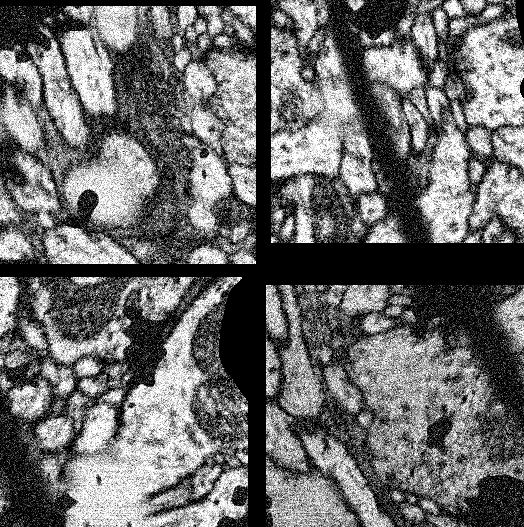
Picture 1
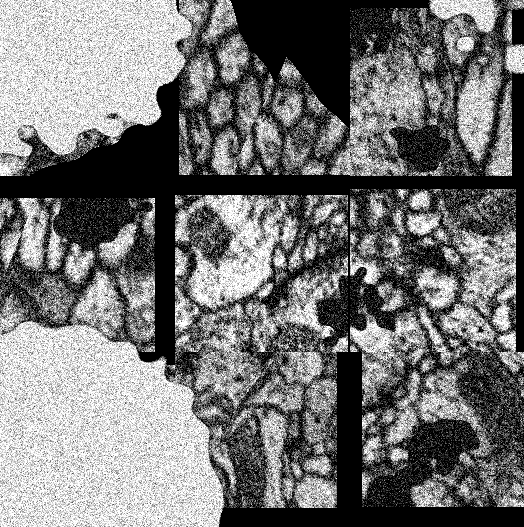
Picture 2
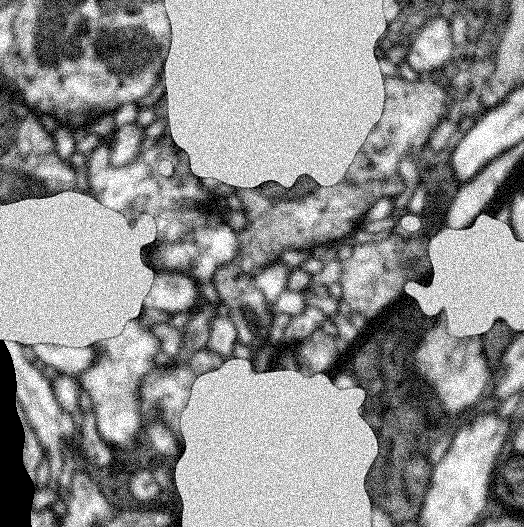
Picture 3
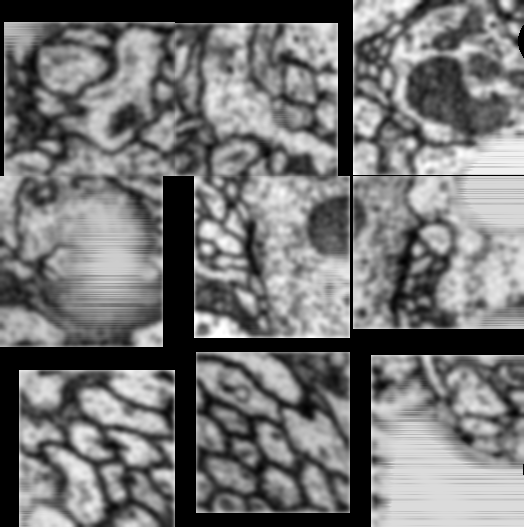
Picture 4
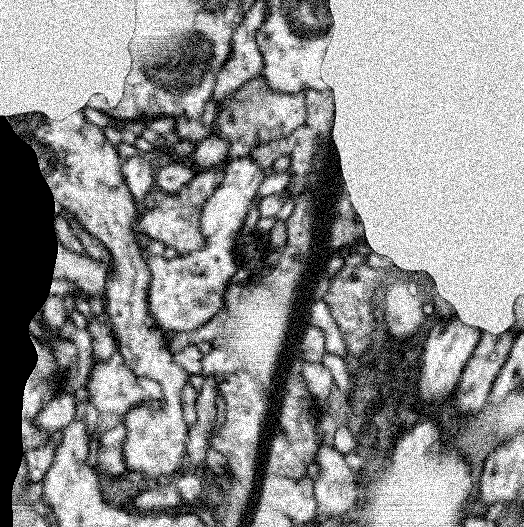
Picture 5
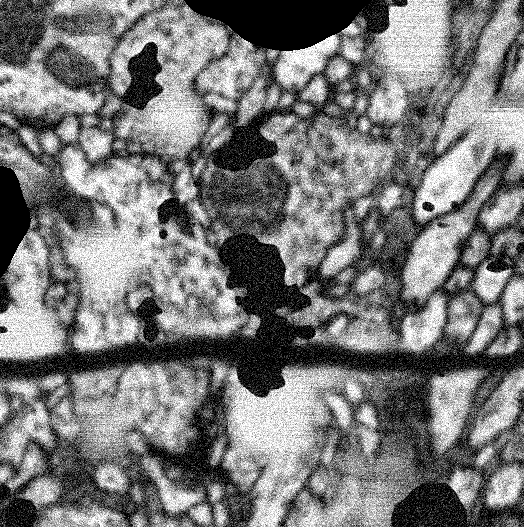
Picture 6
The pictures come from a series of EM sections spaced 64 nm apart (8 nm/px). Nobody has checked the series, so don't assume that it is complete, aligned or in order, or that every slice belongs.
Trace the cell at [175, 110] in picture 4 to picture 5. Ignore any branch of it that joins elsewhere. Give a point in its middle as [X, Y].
[190, 359]

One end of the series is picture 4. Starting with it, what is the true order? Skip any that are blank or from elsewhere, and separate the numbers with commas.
4, 1, 5, 2, 3, 6

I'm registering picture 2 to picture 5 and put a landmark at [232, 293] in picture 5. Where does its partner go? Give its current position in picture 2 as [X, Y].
[427, 313]

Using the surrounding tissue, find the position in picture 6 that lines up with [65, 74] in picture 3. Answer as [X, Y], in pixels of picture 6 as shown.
[20, 81]

